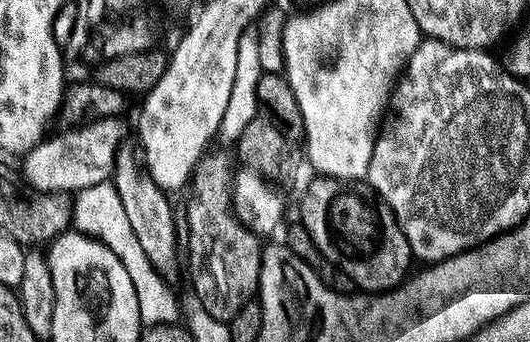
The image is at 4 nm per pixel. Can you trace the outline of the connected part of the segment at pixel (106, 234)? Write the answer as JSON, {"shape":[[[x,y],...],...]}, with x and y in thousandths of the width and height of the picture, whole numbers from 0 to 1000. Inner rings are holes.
{"shape":[[[202,526],[174,550],[145,558],[140,579],[138,670],[149,681],[166,687],[192,708],[242,792],[249,816],[251,839],[257,842],[258,886],[264,898],[264,924],[270,950],[326,950],[338,939],[343,918],[338,868],[323,854],[311,827],[311,810],[279,760],[277,740],[257,699],[249,673],[249,655],[236,629],[234,596],[226,588],[225,564],[219,561],[213,529]]]}

